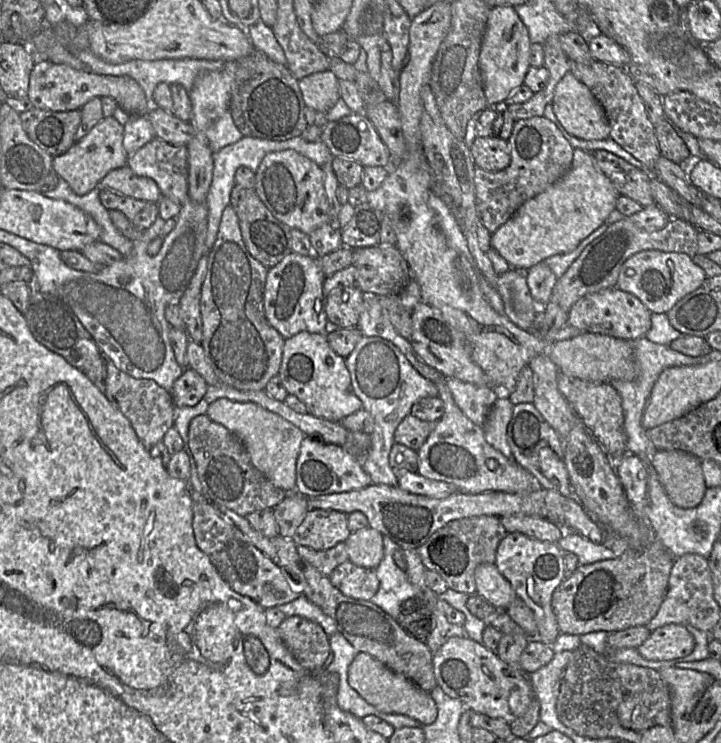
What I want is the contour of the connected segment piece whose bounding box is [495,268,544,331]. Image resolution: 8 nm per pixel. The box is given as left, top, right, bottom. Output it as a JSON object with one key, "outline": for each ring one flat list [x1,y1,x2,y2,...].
{"outline":[[510,268,499,274,495,289,502,298,503,314,517,327,532,331,532,325,539,311,543,311,530,293,526,282,528,269]]}

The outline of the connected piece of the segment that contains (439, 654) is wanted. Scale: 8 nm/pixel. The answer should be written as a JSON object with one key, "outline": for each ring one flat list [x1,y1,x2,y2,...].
{"outline":[[452,637,433,654,433,668,437,685,451,698,460,700,466,707,491,718,503,719,511,723,523,715,529,708,534,691,530,683,530,674,516,669,502,661,496,652,469,638]]}

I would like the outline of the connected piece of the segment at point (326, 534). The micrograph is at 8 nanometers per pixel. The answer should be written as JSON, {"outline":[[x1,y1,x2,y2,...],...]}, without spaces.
{"outline":[[312,509,291,538,298,546,328,550,345,542,350,534,348,514,335,510]]}

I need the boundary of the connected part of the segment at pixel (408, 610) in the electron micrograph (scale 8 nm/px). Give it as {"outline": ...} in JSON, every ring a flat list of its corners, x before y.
{"outline":[[409,598,402,604,396,621,409,635,425,642,433,629,432,613,428,600]]}

